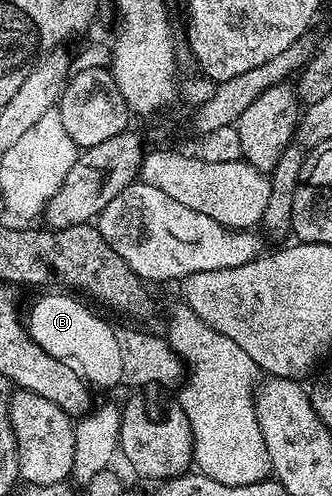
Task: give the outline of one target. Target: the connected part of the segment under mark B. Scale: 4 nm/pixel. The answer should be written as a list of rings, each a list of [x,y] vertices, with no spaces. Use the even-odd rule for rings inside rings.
[[[51,291],[45,294],[42,299],[36,301],[29,315],[27,313],[27,330],[29,336],[35,343],[56,359],[71,360],[77,367],[82,378],[92,386],[99,386],[109,389],[123,381],[123,361],[120,360],[119,341],[115,338],[114,326],[107,323],[95,312],[91,311],[85,304],[77,301],[76,296],[61,291]]]

